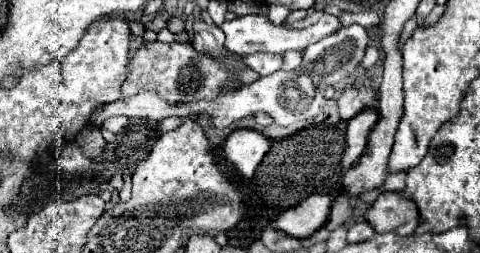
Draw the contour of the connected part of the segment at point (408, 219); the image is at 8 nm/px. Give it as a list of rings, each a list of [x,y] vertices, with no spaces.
[[[382,191],[366,211],[366,221],[374,225],[378,233],[392,231],[398,235],[410,235],[420,225],[420,211],[416,203],[400,191]]]

